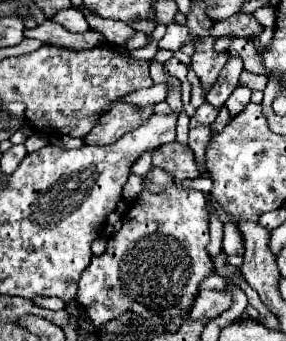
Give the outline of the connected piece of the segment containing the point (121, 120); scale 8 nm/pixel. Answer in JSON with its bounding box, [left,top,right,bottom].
[83,103,153,145]

